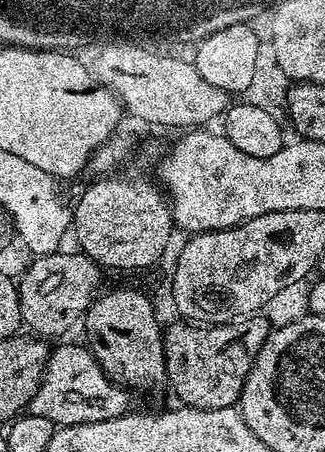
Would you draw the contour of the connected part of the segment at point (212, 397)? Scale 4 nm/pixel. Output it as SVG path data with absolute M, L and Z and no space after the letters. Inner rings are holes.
M253 314L209 326L179 322L167 327L164 343L169 391L174 391L187 408L220 410L235 407L242 393L242 383L248 378L248 370L272 330L272 324L262 316Z

